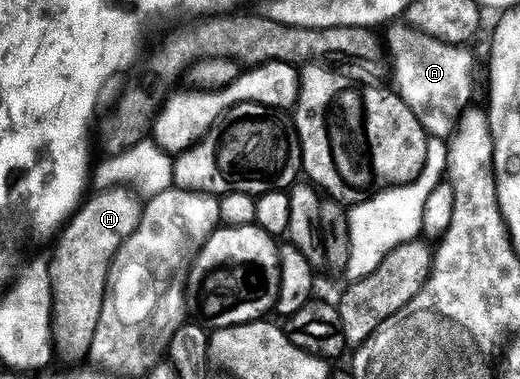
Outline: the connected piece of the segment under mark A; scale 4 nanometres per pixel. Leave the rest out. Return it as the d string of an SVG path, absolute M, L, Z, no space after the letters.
M405 22L392 23L386 32L396 91L430 137L450 139L459 124L456 117L464 112L475 92L474 56L468 47L451 45Z

